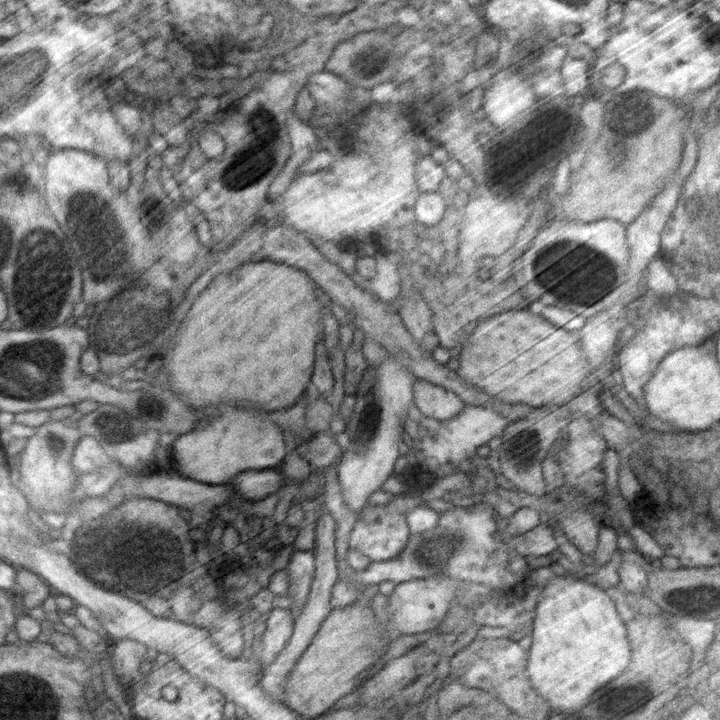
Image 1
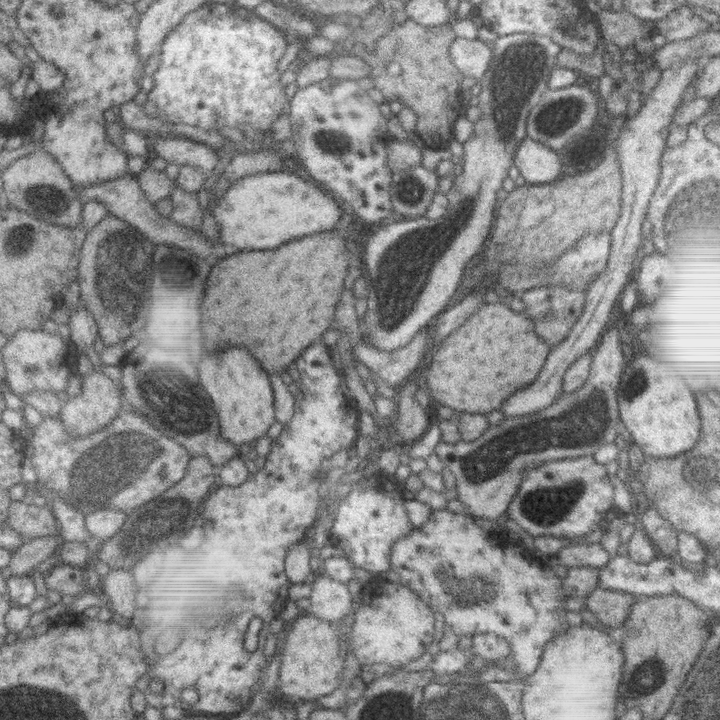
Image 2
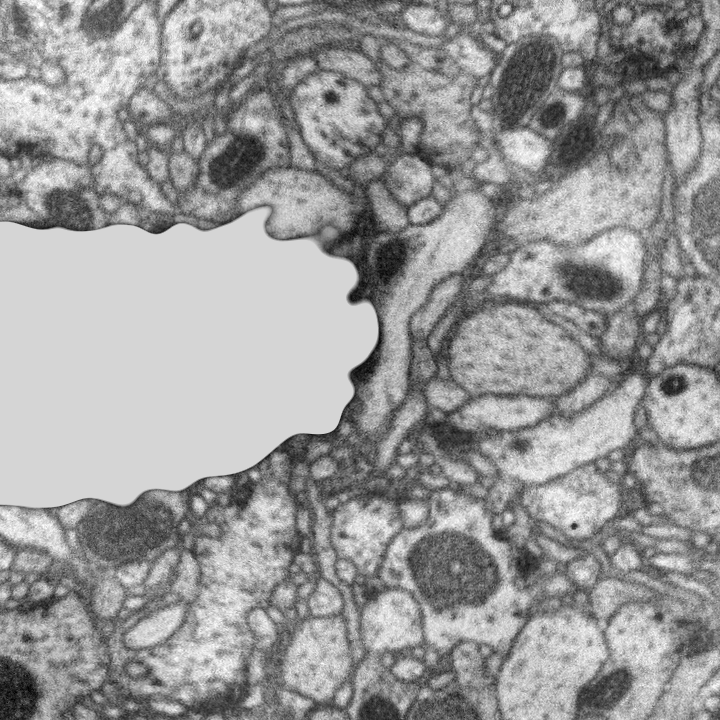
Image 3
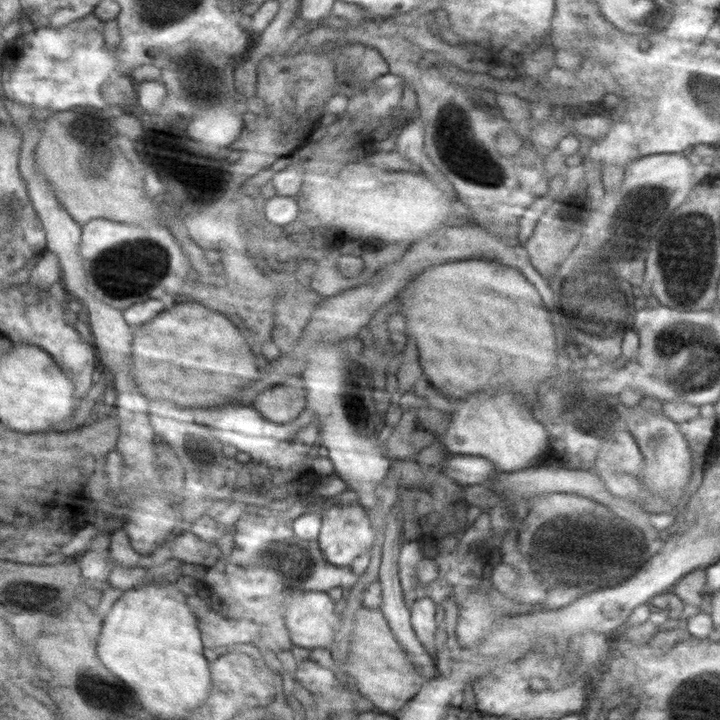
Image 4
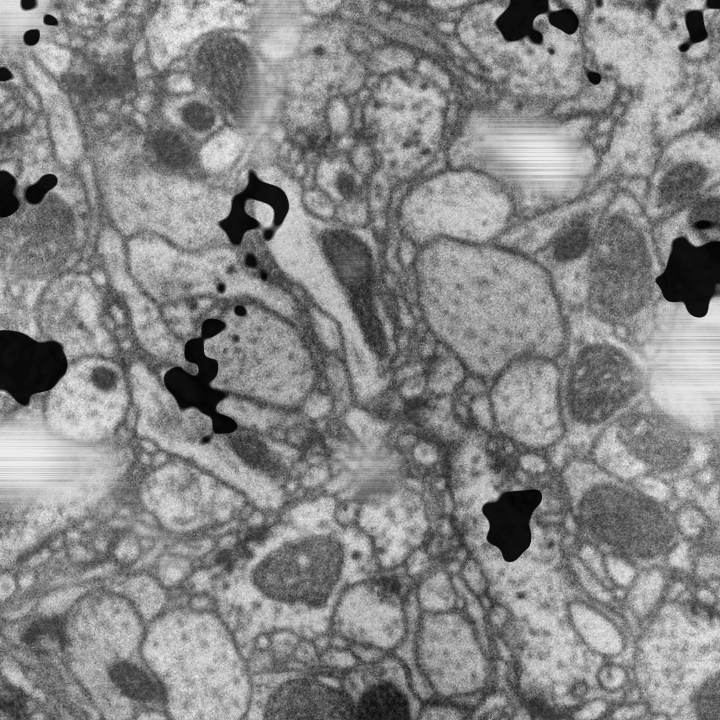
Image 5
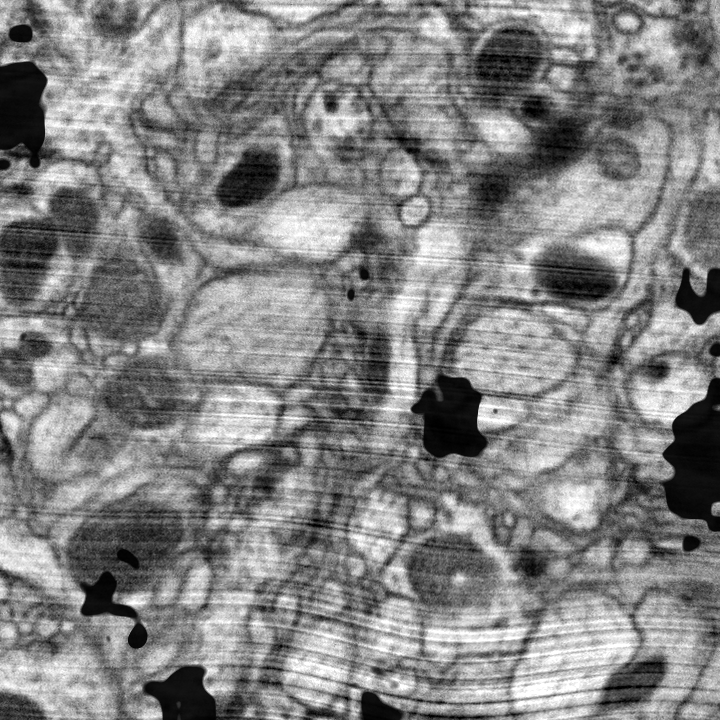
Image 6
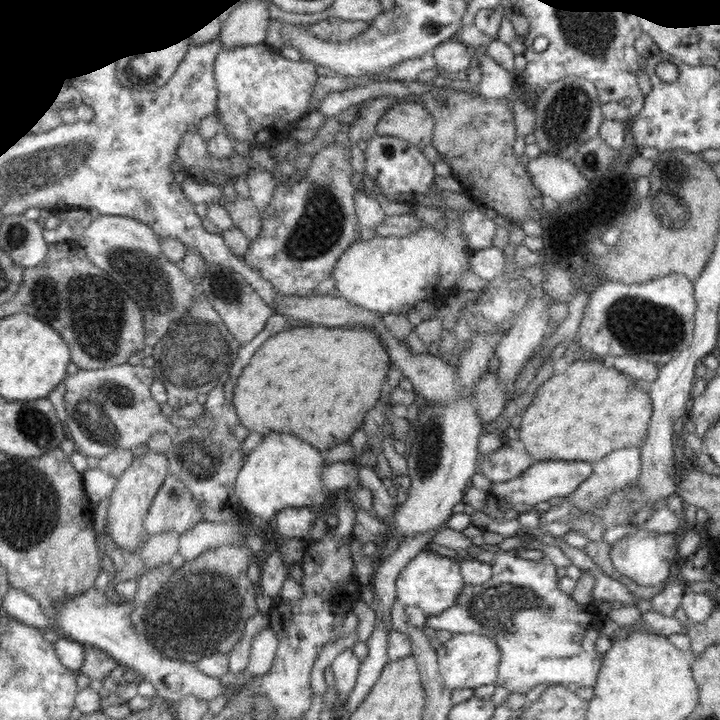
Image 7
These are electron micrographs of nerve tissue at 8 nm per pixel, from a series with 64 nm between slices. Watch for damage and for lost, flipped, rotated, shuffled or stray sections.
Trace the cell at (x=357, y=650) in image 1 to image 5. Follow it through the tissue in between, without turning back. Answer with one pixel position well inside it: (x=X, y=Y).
(x=449, y=654)

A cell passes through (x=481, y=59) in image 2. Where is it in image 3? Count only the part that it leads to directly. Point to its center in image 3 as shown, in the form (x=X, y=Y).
(x=473, y=59)

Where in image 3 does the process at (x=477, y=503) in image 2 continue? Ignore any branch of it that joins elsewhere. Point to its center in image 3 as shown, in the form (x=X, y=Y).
(x=547, y=451)

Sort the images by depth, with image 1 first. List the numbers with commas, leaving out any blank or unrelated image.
1, 4, 7, 6, 3, 5, 2

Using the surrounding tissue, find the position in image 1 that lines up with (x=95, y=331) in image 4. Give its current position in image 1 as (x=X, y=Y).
(x=614, y=336)

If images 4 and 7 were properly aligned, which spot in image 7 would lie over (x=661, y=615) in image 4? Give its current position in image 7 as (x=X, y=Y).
(x=125, y=691)

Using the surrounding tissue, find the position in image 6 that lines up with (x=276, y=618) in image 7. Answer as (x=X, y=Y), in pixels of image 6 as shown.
(x=218, y=553)

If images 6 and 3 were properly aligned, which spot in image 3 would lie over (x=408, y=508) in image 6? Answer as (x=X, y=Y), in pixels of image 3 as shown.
(x=398, y=510)

